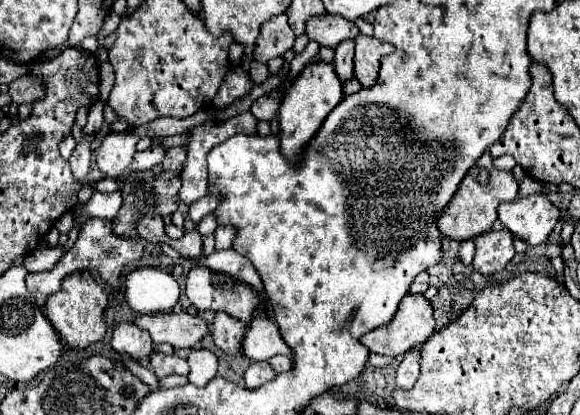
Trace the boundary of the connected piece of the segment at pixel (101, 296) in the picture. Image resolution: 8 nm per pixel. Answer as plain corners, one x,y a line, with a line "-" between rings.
73,272
73,276
65,276
61,290
49,296
45,304
45,312
53,328
61,334
65,346
87,348
89,344
105,336
105,322
103,322
105,306
107,306
107,296
103,288
97,286
91,272

